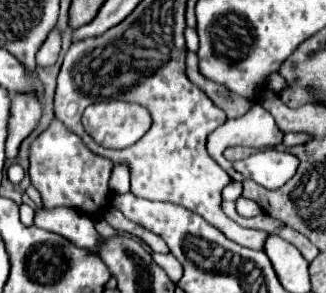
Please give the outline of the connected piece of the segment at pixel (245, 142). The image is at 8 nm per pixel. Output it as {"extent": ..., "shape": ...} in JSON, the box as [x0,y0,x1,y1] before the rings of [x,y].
{"extent":[208,103,284,177],"shape":[[[256,103],[246,115],[238,119],[228,119],[220,129],[212,131],[208,135],[208,155],[232,177],[232,163],[224,159],[226,147],[254,147],[254,149],[266,149],[276,147],[282,143],[284,133],[278,129],[272,115]]]}

